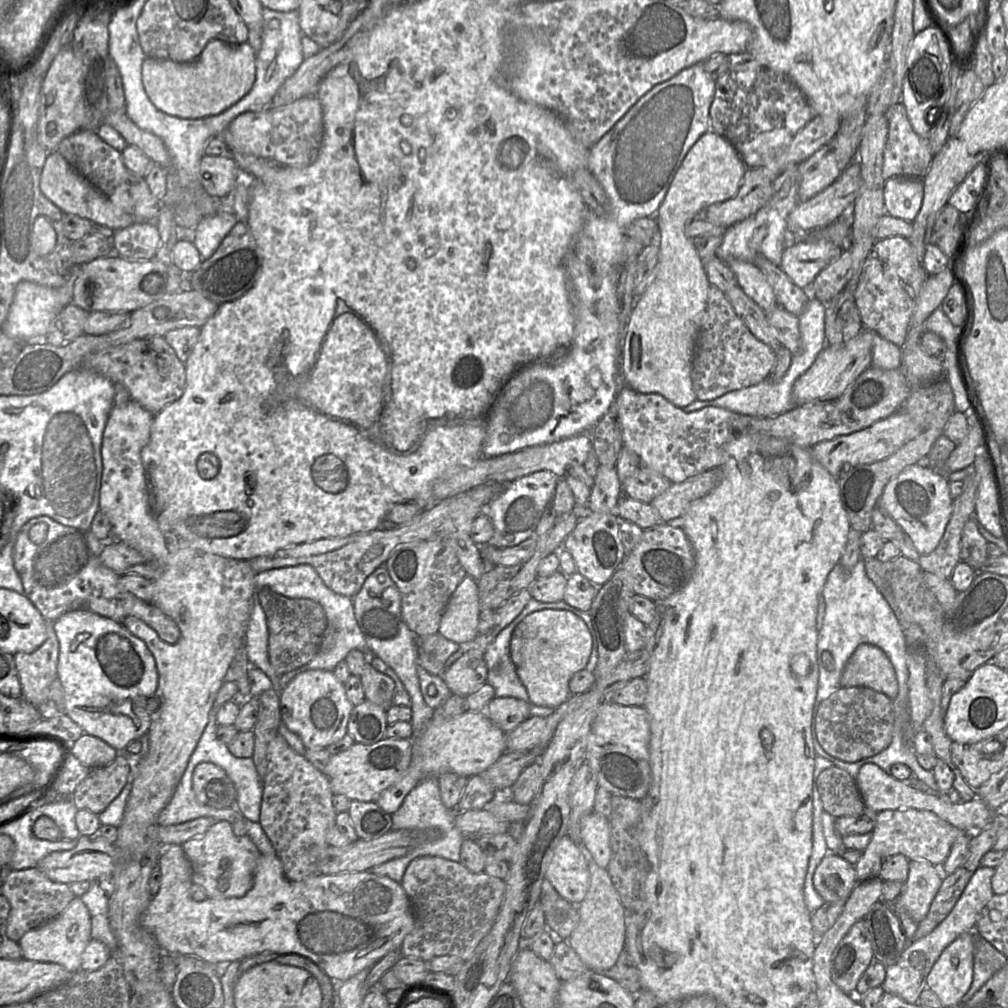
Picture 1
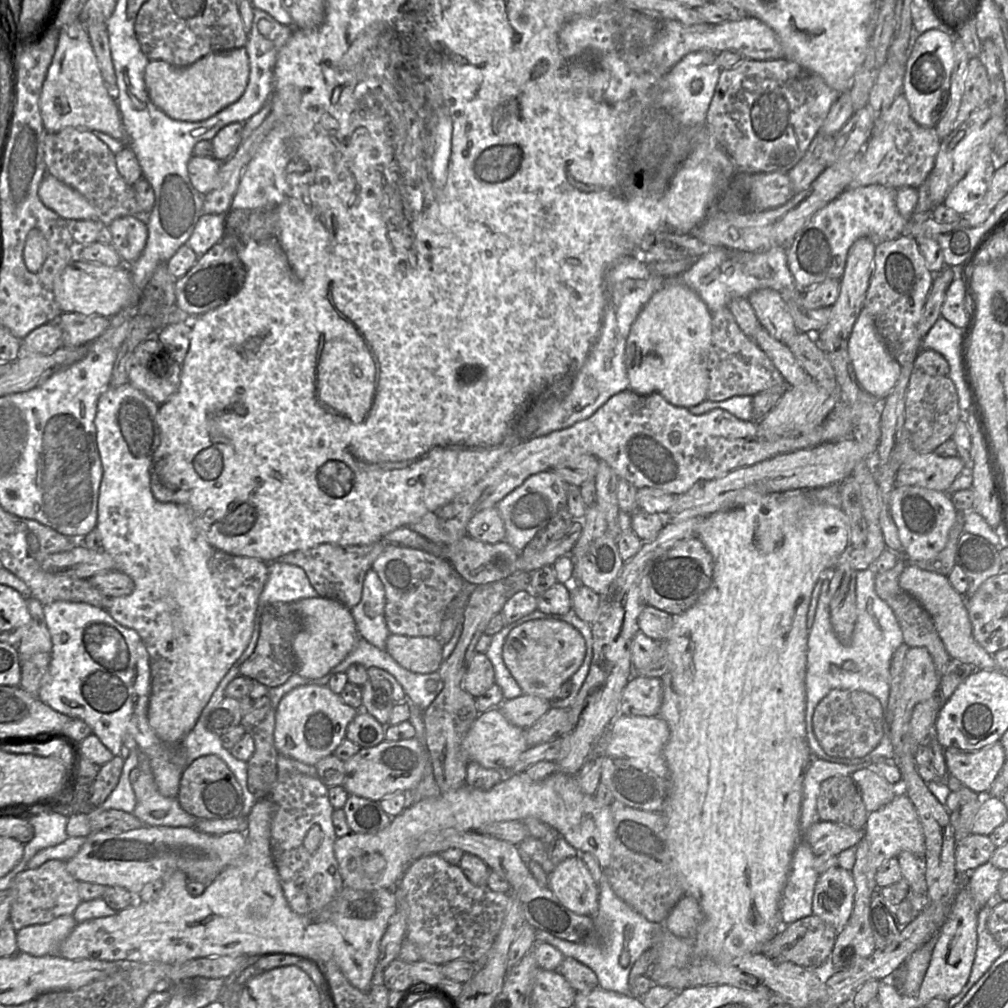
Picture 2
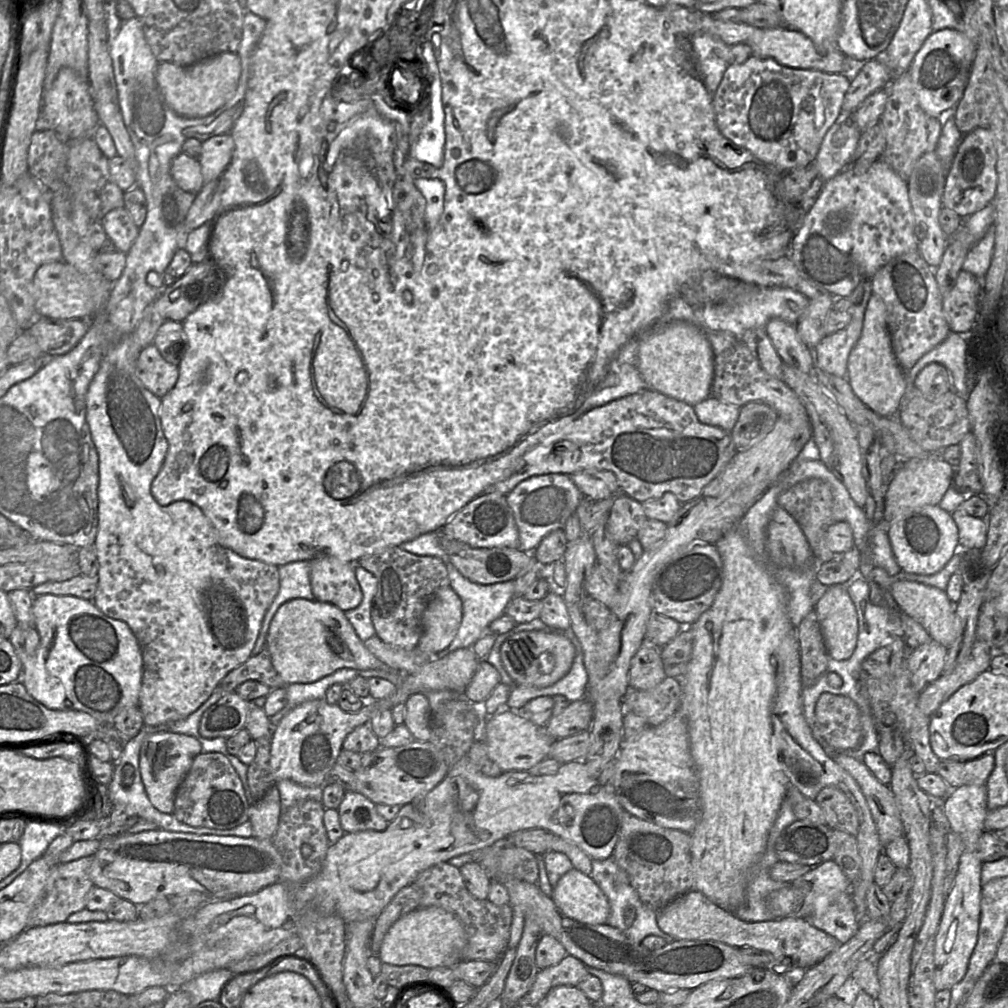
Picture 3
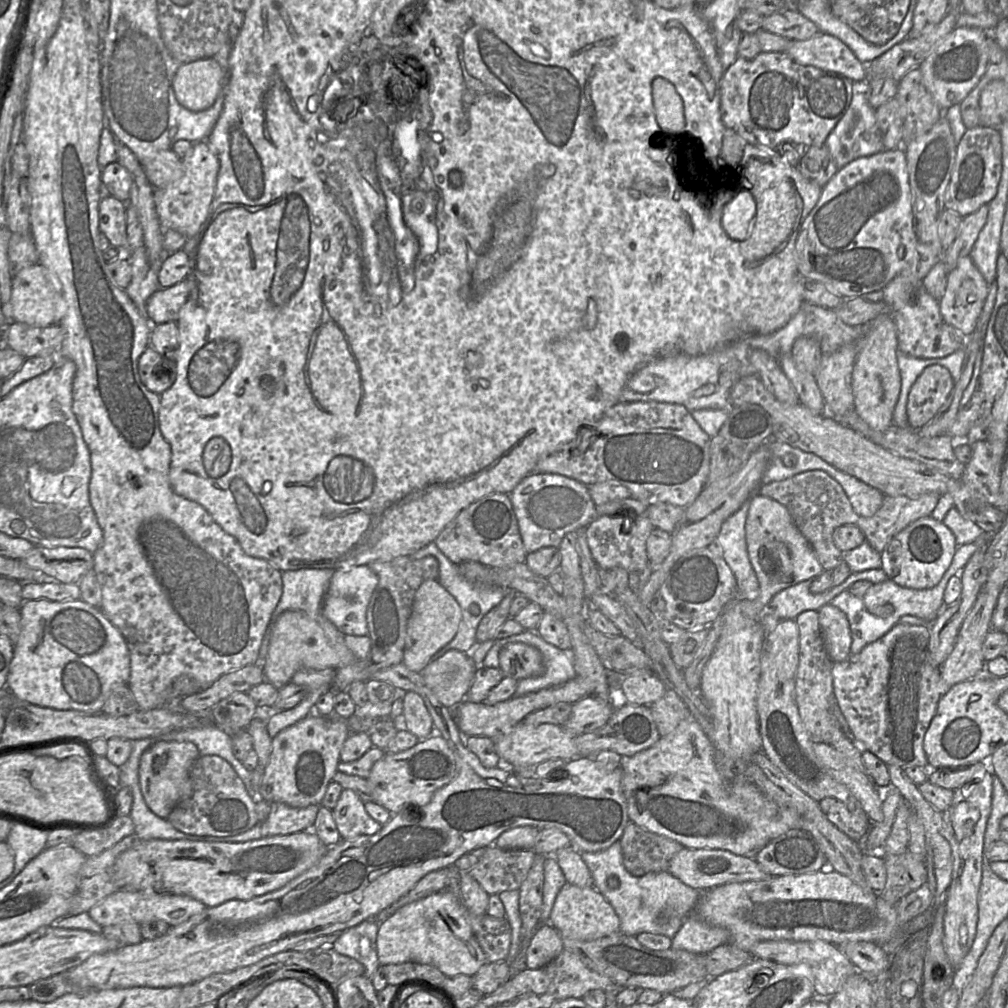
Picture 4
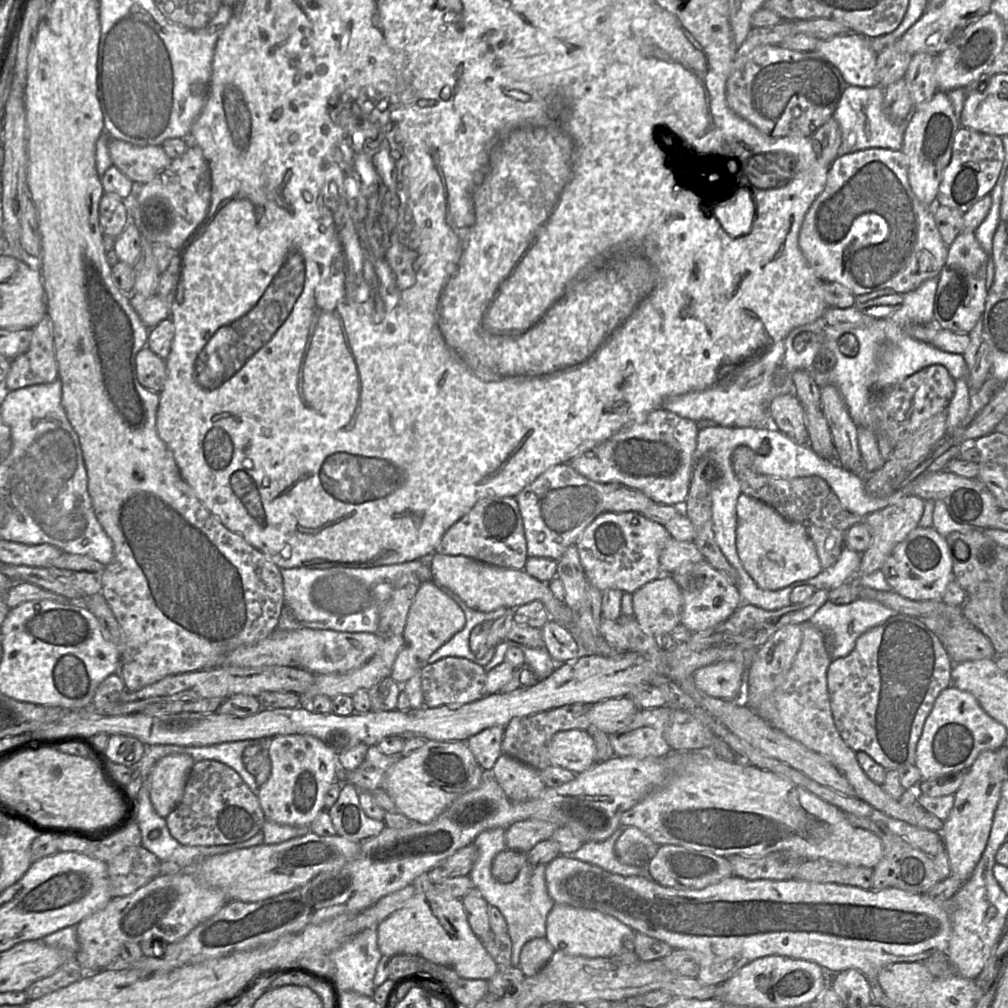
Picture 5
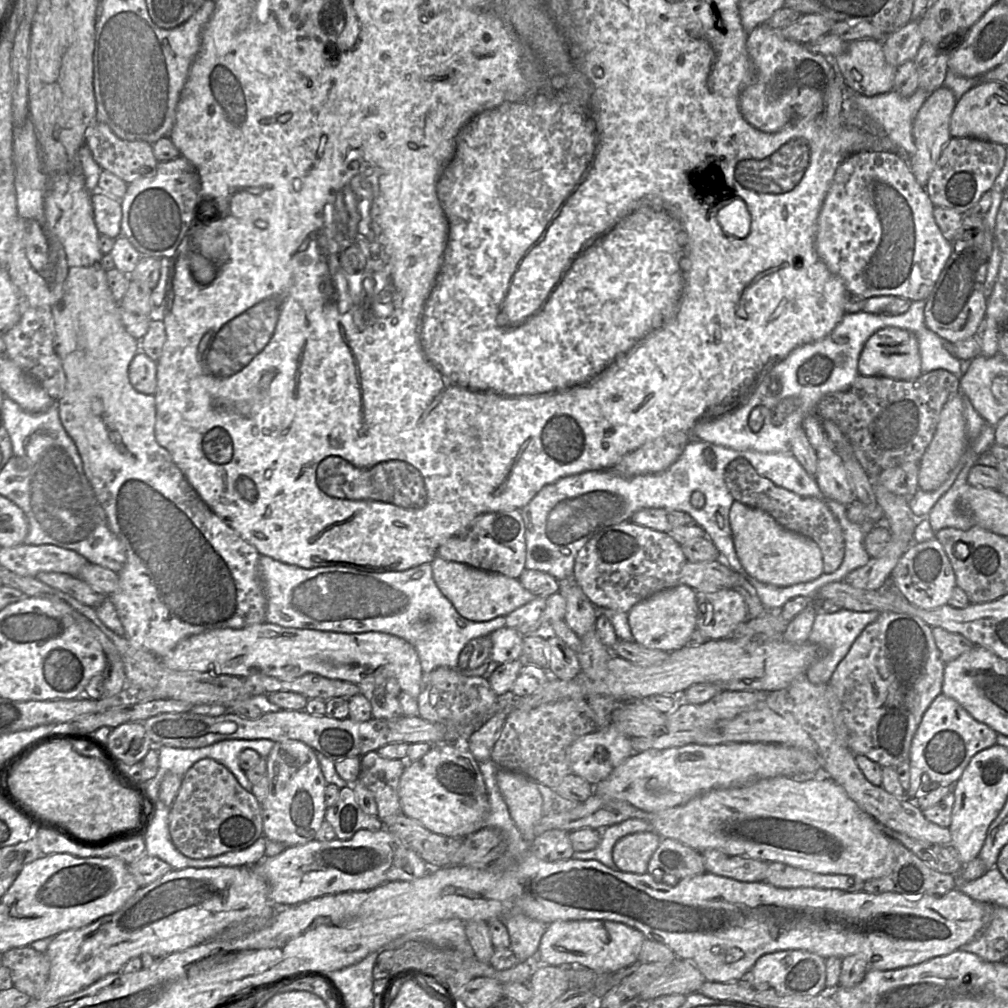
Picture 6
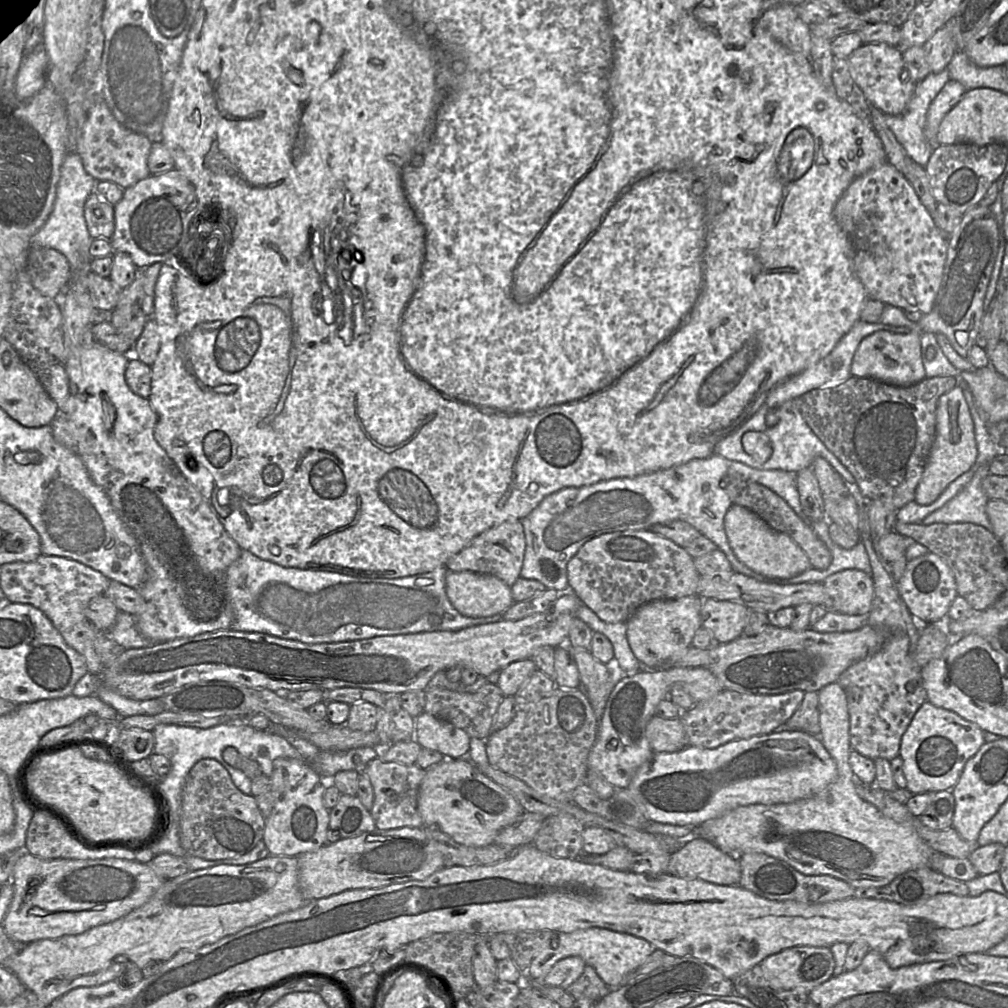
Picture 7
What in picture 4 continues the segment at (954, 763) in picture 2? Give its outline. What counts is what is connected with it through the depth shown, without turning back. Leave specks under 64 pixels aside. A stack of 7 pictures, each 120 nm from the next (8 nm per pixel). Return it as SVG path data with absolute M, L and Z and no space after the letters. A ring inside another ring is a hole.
M976 762L963 767L940 767L928 769L927 781L933 785L956 790L975 779L975 776L989 768L987 762Z

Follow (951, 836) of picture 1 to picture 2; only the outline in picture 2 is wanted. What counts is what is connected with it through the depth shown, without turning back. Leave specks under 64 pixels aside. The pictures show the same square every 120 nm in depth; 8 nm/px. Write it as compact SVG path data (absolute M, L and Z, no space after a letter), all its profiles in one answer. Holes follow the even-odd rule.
M900 790L891 802L868 813L864 831L869 844L868 866L875 874L886 860L897 857L903 851L924 857L925 839L919 817L910 799Z

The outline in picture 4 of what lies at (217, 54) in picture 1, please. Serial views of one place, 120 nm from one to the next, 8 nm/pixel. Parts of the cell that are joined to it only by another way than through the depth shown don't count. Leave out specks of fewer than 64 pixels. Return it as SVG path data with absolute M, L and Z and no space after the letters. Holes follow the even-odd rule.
M202 58L183 63L173 79L177 101L191 111L210 108L224 87L225 75L213 58Z

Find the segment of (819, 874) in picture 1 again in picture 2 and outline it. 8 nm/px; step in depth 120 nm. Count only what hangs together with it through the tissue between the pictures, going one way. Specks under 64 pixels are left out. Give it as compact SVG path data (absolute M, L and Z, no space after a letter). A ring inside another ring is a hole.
M838 866L819 875L812 898L812 915L820 917L837 932L852 913L855 882L850 871Z

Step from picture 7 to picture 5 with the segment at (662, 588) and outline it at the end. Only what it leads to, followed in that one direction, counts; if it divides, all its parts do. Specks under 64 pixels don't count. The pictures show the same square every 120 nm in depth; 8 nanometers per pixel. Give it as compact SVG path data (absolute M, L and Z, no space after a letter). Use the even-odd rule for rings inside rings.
M604 512L583 531L576 548L589 584L601 592L617 589L633 594L662 574L660 555L670 534L665 526L637 512Z

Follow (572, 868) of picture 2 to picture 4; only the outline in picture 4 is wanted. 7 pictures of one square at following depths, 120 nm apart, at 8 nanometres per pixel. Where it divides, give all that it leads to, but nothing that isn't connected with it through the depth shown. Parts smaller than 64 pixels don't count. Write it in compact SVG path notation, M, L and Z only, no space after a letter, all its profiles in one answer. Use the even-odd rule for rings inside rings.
M566 883L558 893L553 904L549 923L563 938L590 941L620 932L620 920L607 899L594 887L578 887Z

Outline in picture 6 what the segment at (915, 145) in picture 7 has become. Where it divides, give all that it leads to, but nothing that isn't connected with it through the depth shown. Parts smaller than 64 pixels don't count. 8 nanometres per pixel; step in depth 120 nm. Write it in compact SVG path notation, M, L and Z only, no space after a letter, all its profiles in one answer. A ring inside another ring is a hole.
M918 88L915 93L909 97L903 97L895 91L879 94L872 97L861 95L847 89L847 96L843 100L843 111L847 108L855 108L873 123L878 125L885 135L896 145L904 154L912 156L916 152L916 146L913 139L912 128L915 117L931 93Z

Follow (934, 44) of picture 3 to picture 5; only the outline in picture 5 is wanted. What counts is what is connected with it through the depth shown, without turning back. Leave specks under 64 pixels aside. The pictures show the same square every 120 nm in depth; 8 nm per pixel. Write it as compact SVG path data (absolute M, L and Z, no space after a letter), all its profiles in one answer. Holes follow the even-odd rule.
M988 12L977 21L968 24L950 47L938 55L933 55L935 56L938 90L948 93L956 88L965 89L975 82L997 58L1006 39L1003 22L994 12Z

